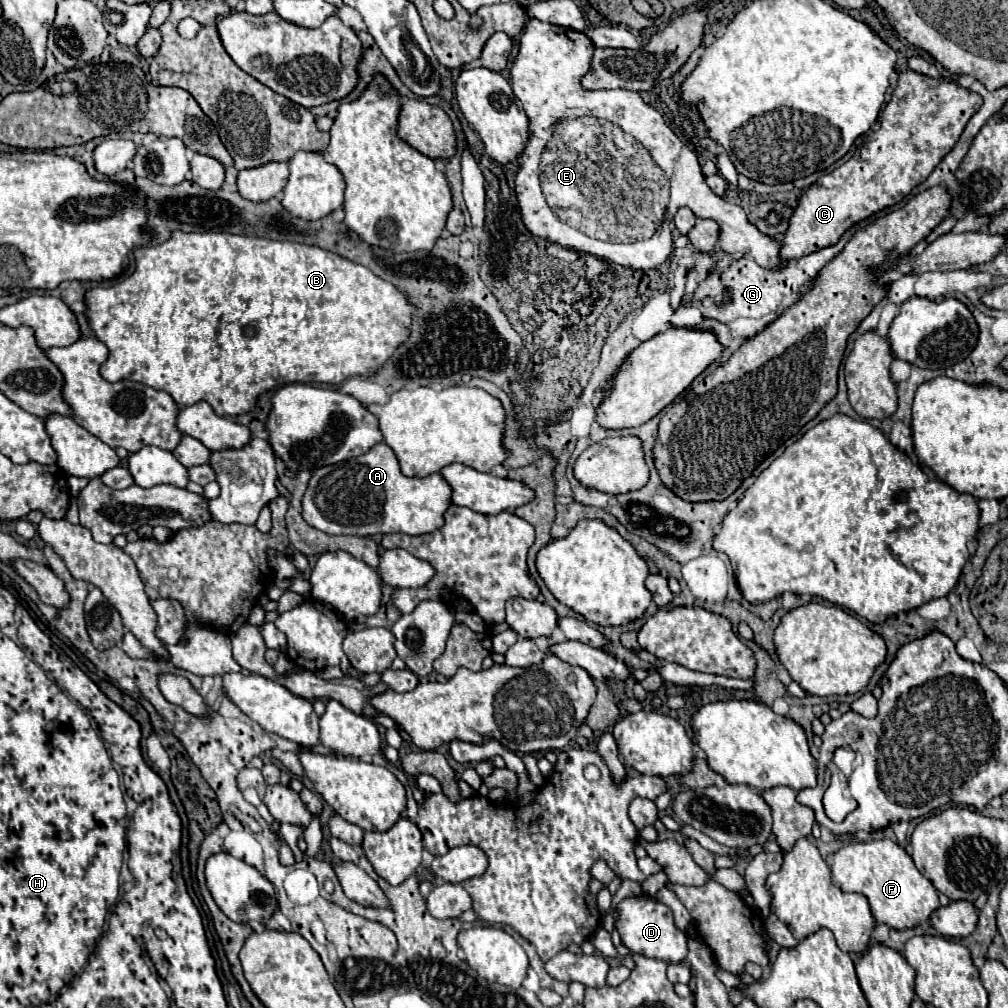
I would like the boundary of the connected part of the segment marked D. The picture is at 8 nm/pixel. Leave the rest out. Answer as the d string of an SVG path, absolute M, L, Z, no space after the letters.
M638 895L638 897L626 897L624 901L618 903L616 907L618 919L616 919L616 929L622 937L622 943L652 959L660 959L666 963L680 963L688 955L688 935L680 927L676 927L672 911L668 905L656 901L650 895Z

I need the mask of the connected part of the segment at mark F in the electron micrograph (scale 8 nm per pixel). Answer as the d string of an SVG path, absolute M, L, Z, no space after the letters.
M892 839L848 843L838 849L832 863L832 883L842 891L866 895L874 919L892 929L916 927L928 921L930 913L940 907L936 887L916 869L912 857Z

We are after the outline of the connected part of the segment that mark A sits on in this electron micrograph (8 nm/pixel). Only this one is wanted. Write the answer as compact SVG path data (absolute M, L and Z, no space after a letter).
M378 443L360 457L316 469L302 497L302 517L330 535L424 535L444 525L444 511L450 505L452 487L444 483L440 473L424 479L406 477L400 471L396 453L386 443Z

